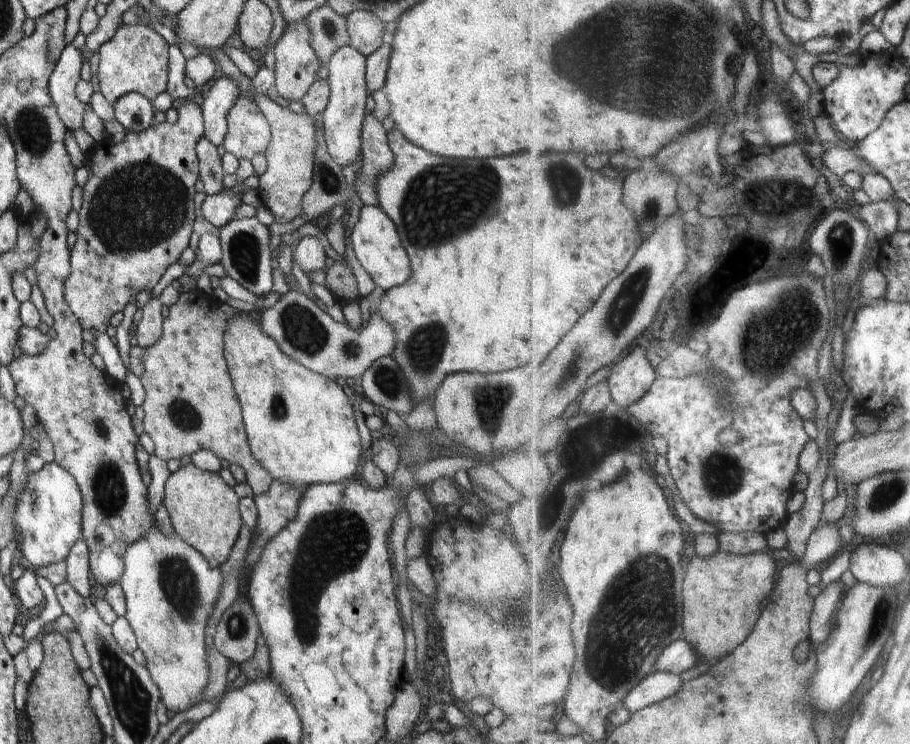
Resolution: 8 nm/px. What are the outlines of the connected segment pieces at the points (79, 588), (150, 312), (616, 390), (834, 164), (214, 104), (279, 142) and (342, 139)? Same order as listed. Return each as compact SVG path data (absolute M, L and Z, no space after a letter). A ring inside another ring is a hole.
M82 538L71 547L69 556L65 559L67 574L66 581L82 596L84 599L90 597L90 578L88 578L89 559L88 548Z
M152 297L142 308L142 321L136 328L136 340L143 350L156 344L163 332L163 320L161 301L158 297Z
M633 348L612 368L608 379L617 406L628 409L648 395L658 378L657 367L648 358L646 348Z
M855 147L831 149L824 154L823 160L824 166L838 177L845 177L848 172L860 172L862 176L880 174L858 154Z
M223 75L210 88L204 104L200 107L205 129L204 137L216 147L224 143L228 133L227 115L242 95L237 82L232 77Z
M255 93L255 104L265 117L271 131L271 140L265 151L267 170L261 175L258 191L264 206L274 215L275 222L287 223L301 214L301 201L313 182L314 158L318 147L317 120L282 108L266 94Z
M348 44L338 48L326 64L330 95L328 105L320 115L323 138L328 154L342 168L352 164L361 152L361 129L363 128L367 102L366 62L367 57Z

